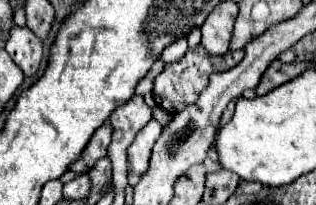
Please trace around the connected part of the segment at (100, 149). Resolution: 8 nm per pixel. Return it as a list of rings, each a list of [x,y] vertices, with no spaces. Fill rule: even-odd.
[[[104,123],[100,129],[96,129],[96,133],[92,135],[92,139],[90,139],[88,145],[84,147],[84,153],[80,155],[80,159],[70,165],[70,171],[86,173],[88,169],[92,169],[92,165],[94,165],[98,159],[106,157],[106,149],[108,149],[108,145],[110,145],[110,135],[112,135],[110,123]]]

